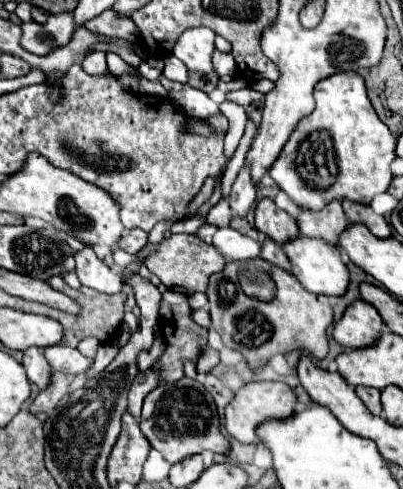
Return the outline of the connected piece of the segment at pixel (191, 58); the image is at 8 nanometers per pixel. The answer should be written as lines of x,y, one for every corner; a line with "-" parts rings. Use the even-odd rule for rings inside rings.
193,27
181,33
173,47
173,55
181,59
189,69
189,85
211,93
217,83
219,75
213,69
213,51
215,51
215,33
207,27

